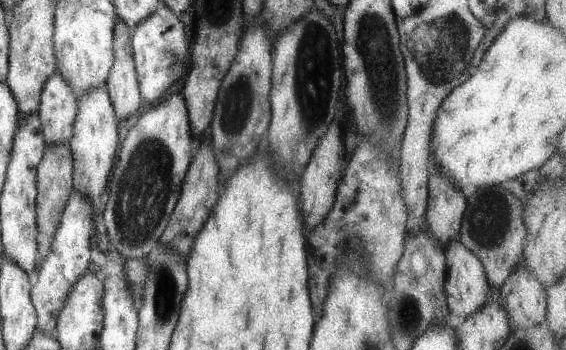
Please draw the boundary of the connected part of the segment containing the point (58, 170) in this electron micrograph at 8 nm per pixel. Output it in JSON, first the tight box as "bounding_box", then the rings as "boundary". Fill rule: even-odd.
{"bounding_box":[36,142,74,263],"boundary":[[[64,142],[64,144],[50,144],[46,147],[44,156],[40,161],[38,167],[38,174],[36,178],[36,188],[38,196],[36,196],[36,222],[38,223],[38,262],[41,263],[52,246],[54,240],[54,234],[58,230],[58,224],[62,220],[62,212],[70,200],[70,192],[74,187],[73,176],[74,167],[72,154],[70,154],[70,142]]]}

